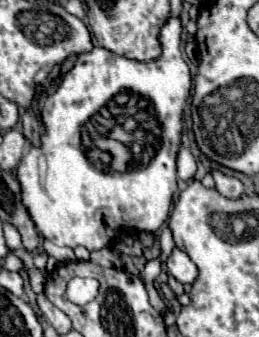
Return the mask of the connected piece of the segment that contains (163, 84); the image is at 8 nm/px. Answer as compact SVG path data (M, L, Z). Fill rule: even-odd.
M170 17L168 23L160 31L162 55L154 63L136 63L126 57L118 57L104 47L94 47L90 53L78 57L76 65L66 73L58 89L46 99L42 109L42 135L40 145L30 145L28 153L22 157L16 177L22 185L22 201L28 207L28 213L44 239L50 239L56 245L76 247L82 245L88 251L98 251L110 247L110 243L122 231L148 231L156 233L162 223L168 219L168 211L172 205L172 195L176 191L176 153L180 147L182 135L182 109L186 97L190 95L190 69L180 53L180 19ZM112 95L126 95L128 105L124 105L126 115L134 119L154 119L152 131L148 131L148 157L140 161L138 167L126 165L120 171L102 171L84 159L84 151L80 151L80 127L112 99Z

